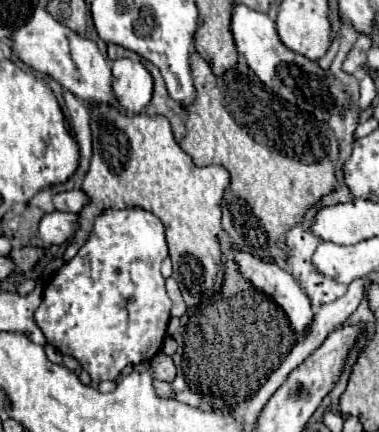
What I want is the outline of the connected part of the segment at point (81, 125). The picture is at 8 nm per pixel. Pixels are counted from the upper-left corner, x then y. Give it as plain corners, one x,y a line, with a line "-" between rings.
64,92
64,100
66,100
66,106
68,106
68,112
70,112
70,120
72,120
72,130
74,130
74,136
76,136
76,142
80,146
80,154
82,154
82,160
80,160
80,168
78,172
66,182
66,184
58,184
54,186
52,190
54,192
60,192
60,190
72,190
74,188
74,182
80,180
86,172
88,172
88,164
90,164
90,156
92,156
92,132
90,132
90,112
88,112
88,106
78,100
72,92

